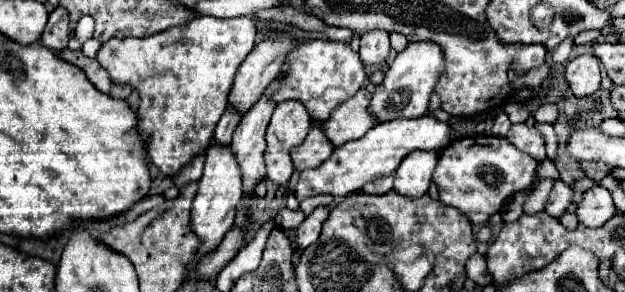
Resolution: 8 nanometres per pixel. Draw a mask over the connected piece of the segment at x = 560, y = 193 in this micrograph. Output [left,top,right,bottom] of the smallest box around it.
[543,179,575,217]

